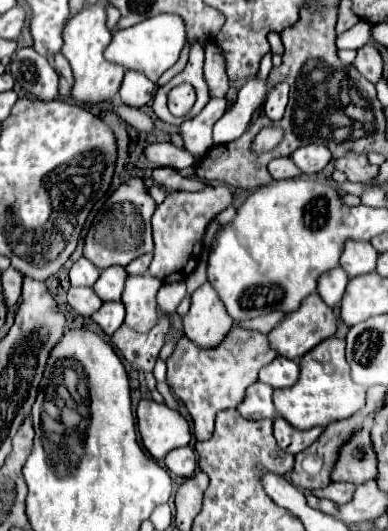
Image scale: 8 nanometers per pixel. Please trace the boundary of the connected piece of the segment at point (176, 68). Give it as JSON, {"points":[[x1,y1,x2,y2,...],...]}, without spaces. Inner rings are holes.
{"points":[[184,48,182,54,180,54,180,58,178,58,178,62,176,62,172,68,168,68,168,70,158,78,158,86,164,86,172,76,176,76,176,74,186,66,186,62,188,62,188,50,190,50,190,48]]}

